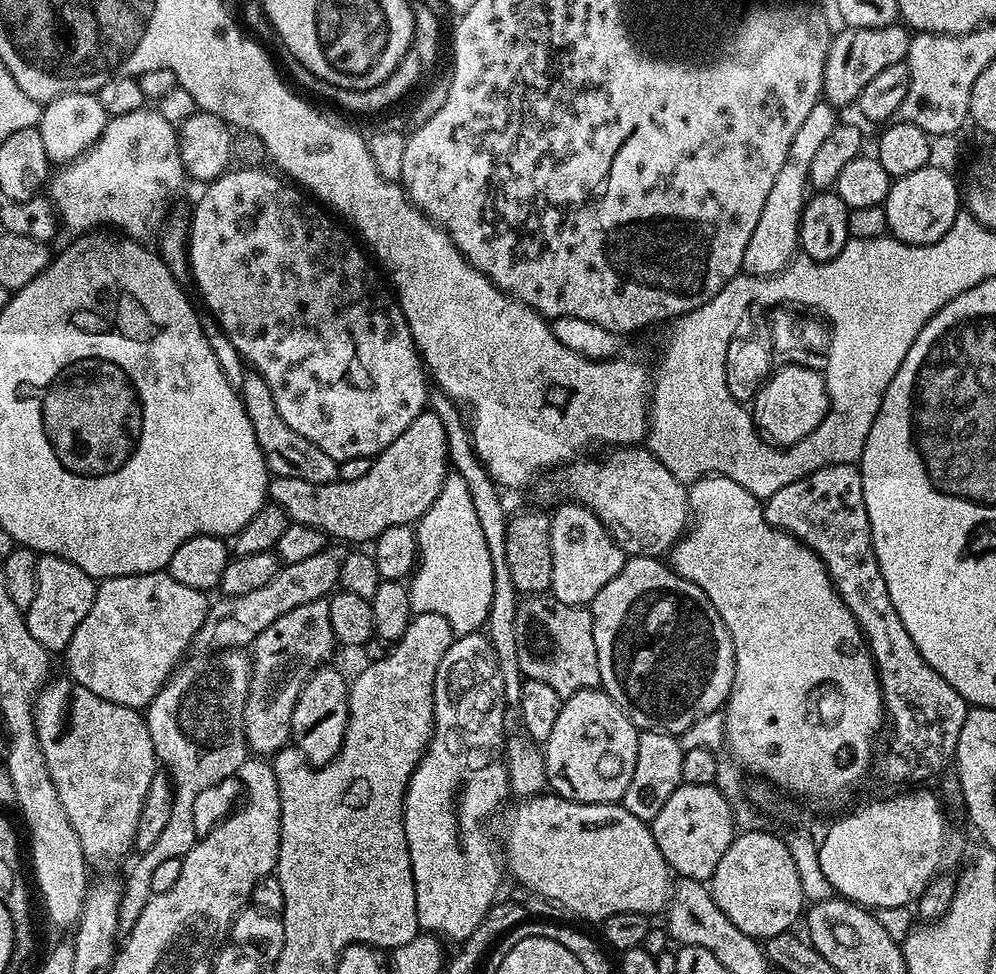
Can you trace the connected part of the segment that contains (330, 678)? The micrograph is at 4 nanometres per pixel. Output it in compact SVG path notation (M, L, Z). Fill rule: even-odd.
M333 666L317 668L302 686L298 702L292 711L290 740L303 754L304 761L313 767L329 764L340 752L348 725L349 681Z

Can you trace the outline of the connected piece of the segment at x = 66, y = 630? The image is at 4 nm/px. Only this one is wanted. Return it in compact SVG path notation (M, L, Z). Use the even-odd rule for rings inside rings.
M40 556L36 577L38 594L34 594L34 602L30 602L26 610L28 629L47 652L63 653L70 638L74 638L74 630L78 630L78 622L82 622L82 618L90 614L90 606L94 606L97 581L88 576L86 570L78 570L74 562L57 556Z

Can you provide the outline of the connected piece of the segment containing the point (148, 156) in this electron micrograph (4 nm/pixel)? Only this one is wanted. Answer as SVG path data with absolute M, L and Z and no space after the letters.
M150 108L111 117L90 150L51 173L46 192L63 231L83 234L109 228L141 242L161 231L160 211L183 190L186 177L178 154L177 125Z

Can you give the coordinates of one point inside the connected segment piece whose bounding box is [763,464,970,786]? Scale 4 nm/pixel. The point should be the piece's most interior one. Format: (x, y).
(825, 511)

